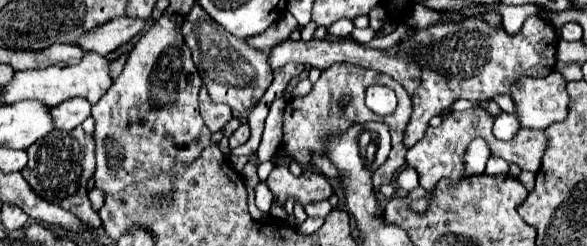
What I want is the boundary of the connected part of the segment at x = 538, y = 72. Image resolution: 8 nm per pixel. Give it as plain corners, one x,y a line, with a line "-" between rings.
532,16
524,22
518,34
508,34
504,28
492,28
484,20
468,18
460,22
436,22
428,28
416,28
408,40
398,42
388,50
374,50
346,40
284,40
270,50
272,70
282,68
286,62
312,64
314,68
330,68
336,62
346,62
376,72
388,74
400,82
412,96
412,116
404,130
404,148
412,148
426,132
428,120
442,114
458,98
492,100
496,94
510,94
510,86
520,76
544,78
556,66
558,34
550,22

